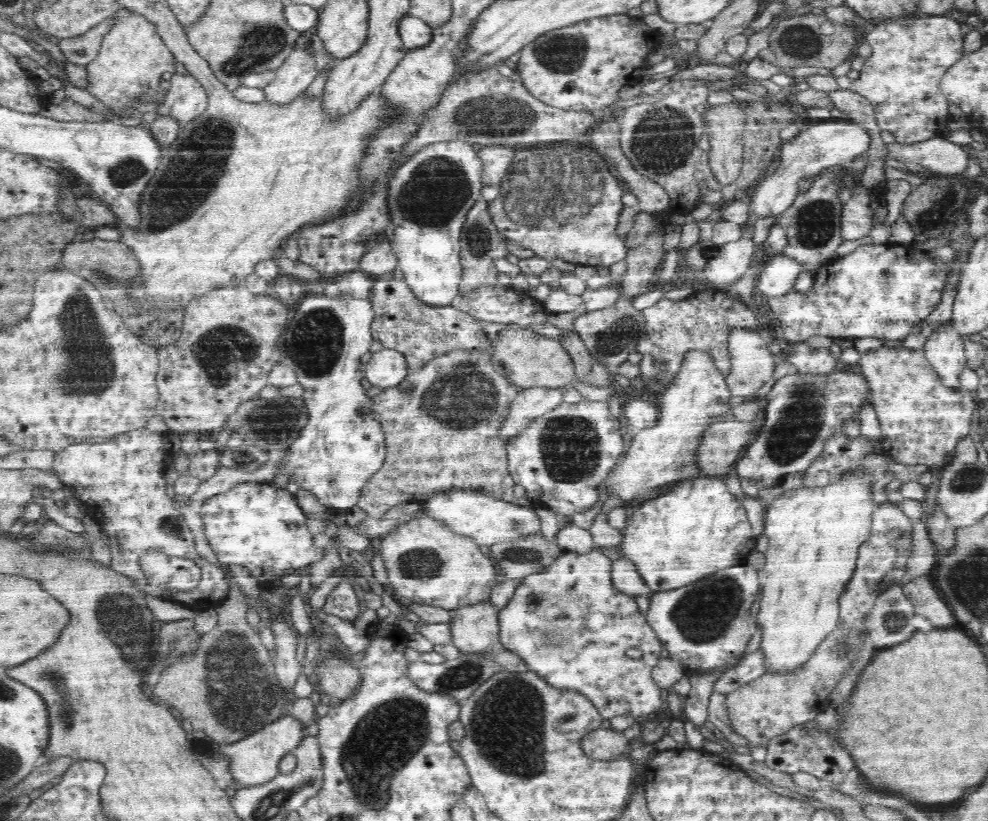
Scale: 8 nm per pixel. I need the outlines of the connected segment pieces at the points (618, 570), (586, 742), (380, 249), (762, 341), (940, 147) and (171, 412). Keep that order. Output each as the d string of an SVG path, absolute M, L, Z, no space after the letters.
M625 556L612 562L610 578L616 590L626 593L628 596L636 597L641 594L650 596L652 594L650 587L638 574L634 562Z
M613 728L593 730L581 738L581 749L596 762L599 760L614 760L614 758L627 750L631 742L622 731Z
M389 237L372 240L368 245L358 270L375 279L386 273L392 274L394 268L397 268L397 256L393 253Z
M735 330L728 336L727 350L730 359L732 359L732 366L725 378L725 382L728 384L732 396L744 398L745 400L756 399L759 388L772 378L774 369L777 366L776 356L768 350L769 343L772 340L773 338L766 332L762 332L762 330L756 332Z
M943 136L929 138L916 144L887 144L889 156L900 162L916 162L928 170L928 174L962 174L968 166L968 153L958 144Z
M244 284L216 288L192 300L184 308L184 328L180 339L176 344L157 349L160 368L156 374L156 383L160 400L156 406L156 414L166 420L169 430L181 435L193 430L216 433L220 426L227 424L228 416L269 384L266 376L282 360L281 341L288 323L286 320L290 317L291 310L280 300L270 294L253 294Z

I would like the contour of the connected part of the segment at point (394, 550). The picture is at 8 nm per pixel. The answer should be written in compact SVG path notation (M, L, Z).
M429 516L412 518L374 541L373 546L380 551L387 568L387 580L396 589L396 595L416 604L454 611L462 606L488 602L492 589L502 578L496 564L482 554L485 552L482 546Z

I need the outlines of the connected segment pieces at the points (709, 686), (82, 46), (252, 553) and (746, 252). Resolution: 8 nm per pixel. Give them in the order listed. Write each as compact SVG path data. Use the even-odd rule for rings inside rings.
M728 667L708 671L703 675L687 676L691 689L683 707L683 716L694 726L700 727L707 721L708 703L713 693L714 682L728 670Z
M107 19L99 25L74 38L58 39L55 43L61 48L68 61L86 66L96 58L102 44L102 38L114 26L114 19Z
M243 482L235 485L225 493L214 495L197 508L205 527L205 537L217 559L224 566L244 566L262 590L273 588L276 579L283 577L290 569L303 568L320 562L324 558L324 549L314 546L314 535L308 531L308 517L296 501L295 494L287 489L276 488L268 482Z
M742 224L742 232L742 238L719 245L708 254L702 274L715 287L736 282L750 266L755 252L752 224Z

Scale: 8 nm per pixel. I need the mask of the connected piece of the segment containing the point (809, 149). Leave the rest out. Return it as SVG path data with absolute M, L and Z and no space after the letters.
M830 118L820 120L818 124L812 124L812 126L802 124L797 136L791 141L783 142L780 164L775 172L769 177L763 176L753 187L754 190L749 190L750 211L756 213L756 220L768 215L776 217L786 212L794 204L800 192L798 189L800 180L810 180L812 176L820 174L824 168L830 168L836 164L848 164L856 156L864 154L870 144L872 144L870 134L853 121Z

